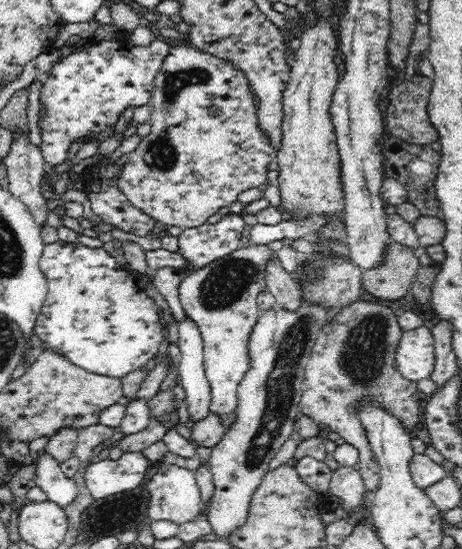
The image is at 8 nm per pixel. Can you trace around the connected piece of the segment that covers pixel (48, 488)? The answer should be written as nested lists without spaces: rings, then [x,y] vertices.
[[[43,450],[34,465],[35,485],[46,493],[48,500],[62,508],[68,506],[77,495],[77,484],[63,473],[61,463]]]

